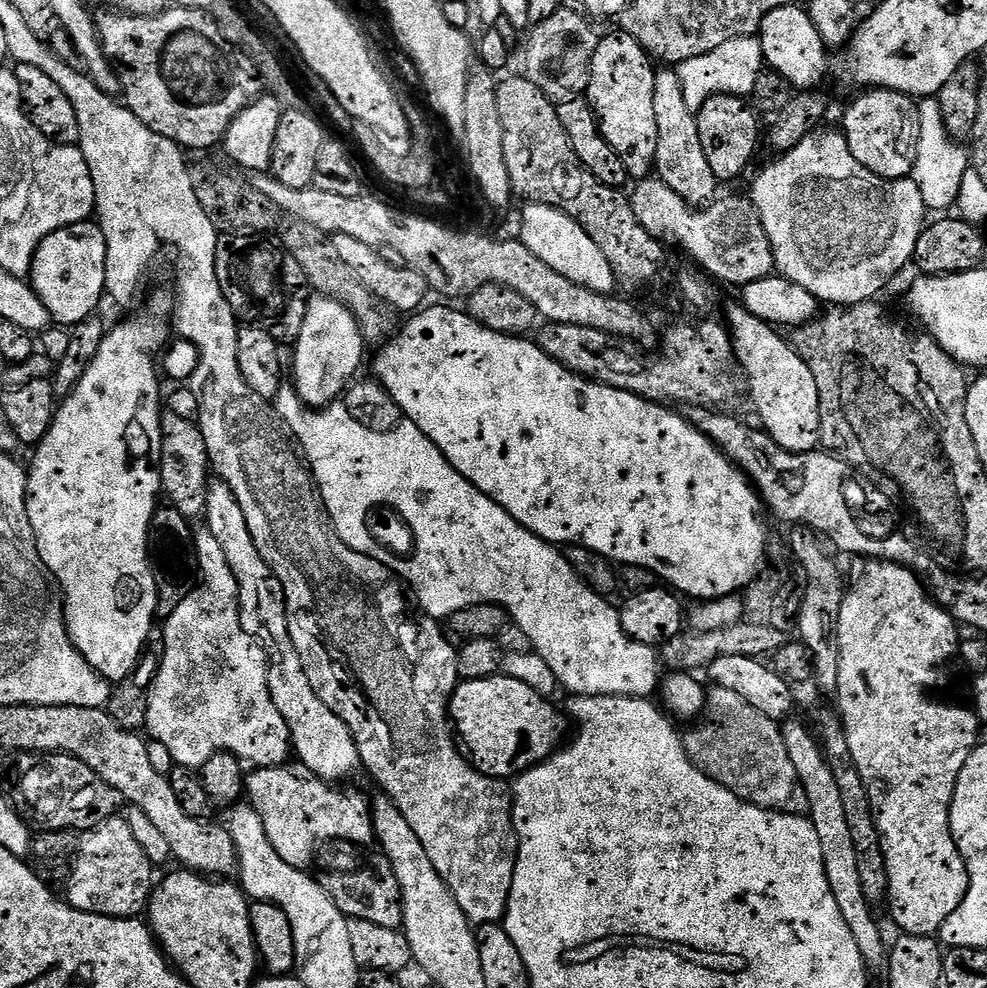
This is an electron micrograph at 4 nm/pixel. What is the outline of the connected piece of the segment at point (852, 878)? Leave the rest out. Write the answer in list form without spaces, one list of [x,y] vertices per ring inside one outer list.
[[[792,718],[783,725],[782,731],[786,746],[790,750],[790,762],[794,762],[794,770],[798,770],[798,778],[806,790],[808,812],[814,830],[818,830],[818,842],[822,842],[822,862],[826,866],[826,882],[830,882],[834,902],[838,902],[838,910],[842,910],[842,918],[846,918],[846,926],[850,926],[854,942],[858,942],[858,950],[865,965],[872,970],[885,967],[888,964],[890,948],[887,943],[884,945],[884,936],[872,917],[873,905],[869,904],[866,894],[862,894],[858,857],[850,835],[850,826],[846,823],[846,809],[842,807],[842,790],[838,782],[834,782],[834,774],[830,770],[823,747],[813,733],[813,737],[808,733],[806,725],[799,724],[796,718]]]

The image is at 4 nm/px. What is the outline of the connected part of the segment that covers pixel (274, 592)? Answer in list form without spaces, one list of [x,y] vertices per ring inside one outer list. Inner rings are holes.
[[[219,478],[213,479],[208,486],[206,527],[214,534],[214,538],[218,538],[218,546],[222,546],[226,562],[230,562],[230,570],[234,570],[240,591],[242,630],[246,630],[250,638],[259,642],[268,656],[270,698],[286,722],[295,759],[329,782],[341,782],[356,771],[361,771],[360,751],[350,726],[346,726],[346,722],[338,718],[338,714],[334,714],[334,710],[330,710],[330,706],[318,698],[318,694],[314,694],[314,686],[310,686],[310,678],[306,678],[302,658],[298,650],[294,650],[282,582],[278,582],[262,554],[258,554],[258,546],[254,546],[254,538],[250,538],[246,514],[242,514],[238,498],[234,498],[230,486],[226,486]]]

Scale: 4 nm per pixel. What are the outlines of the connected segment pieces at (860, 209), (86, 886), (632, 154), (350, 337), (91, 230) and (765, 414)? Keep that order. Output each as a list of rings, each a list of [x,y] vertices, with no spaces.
[[[828,126],[821,127],[819,130],[810,133],[806,138],[802,138],[802,142],[798,142],[798,146],[794,146],[788,152],[777,155],[773,164],[768,164],[756,176],[756,181],[752,184],[752,192],[750,191],[750,199],[755,204],[756,209],[760,211],[762,218],[762,226],[766,230],[766,234],[772,243],[772,253],[776,259],[775,271],[786,277],[790,282],[794,282],[798,286],[802,286],[802,290],[810,290],[810,294],[814,294],[817,301],[823,302],[828,306],[847,306],[850,304],[866,304],[877,299],[876,296],[907,264],[913,263],[916,255],[916,247],[918,246],[918,238],[920,233],[926,227],[926,209],[922,198],[922,190],[918,190],[918,186],[910,178],[903,180],[887,180],[878,174],[874,174],[870,170],[866,170],[866,166],[862,166],[862,162],[858,162],[858,158],[854,158],[854,154],[850,154],[850,146],[846,142],[843,131],[836,130],[831,132]]]
[[[113,818],[102,822],[102,826],[91,828],[88,832],[83,833],[79,837],[79,841],[80,851],[76,854],[71,873],[66,881],[67,903],[71,904],[73,908],[99,916],[139,917],[147,909],[154,891],[154,879],[152,880],[154,865],[146,858],[146,854],[142,854],[142,846],[138,846],[127,819]]]
[[[623,30],[615,31],[616,32],[610,33],[605,40],[603,37],[603,39],[597,43],[596,49],[594,50],[586,99],[596,112],[596,120],[600,124],[600,133],[606,138],[606,142],[610,142],[610,146],[614,146],[614,154],[618,154],[618,158],[622,158],[622,163],[625,164],[629,177],[631,177],[633,181],[639,182],[653,175],[656,166],[656,155],[658,154],[658,121],[654,118],[654,78],[656,77],[657,69],[655,67],[652,68],[652,64],[654,65],[653,57],[648,55],[648,51],[646,51],[629,32]]]
[[[319,294],[313,297],[313,300],[307,301],[308,309],[306,310],[306,322],[302,322],[302,334],[294,342],[296,361],[293,362],[292,368],[296,371],[296,376],[294,375],[296,393],[309,408],[319,410],[337,403],[338,398],[343,397],[346,389],[353,383],[357,375],[355,372],[359,370],[360,363],[364,360],[366,341],[364,335],[360,333],[356,315],[342,301]]]
[[[85,222],[54,230],[34,254],[30,283],[57,325],[75,326],[93,315],[106,296],[106,238],[99,224]]]
[[[743,303],[736,305],[728,312],[726,327],[732,334],[732,345],[736,351],[742,370],[748,376],[748,391],[750,401],[760,415],[759,423],[778,446],[791,452],[811,452],[820,444],[820,399],[818,398],[818,382],[814,382],[814,374],[810,374],[810,366],[794,351],[791,343],[779,336],[773,325],[766,323],[762,318],[750,314]]]

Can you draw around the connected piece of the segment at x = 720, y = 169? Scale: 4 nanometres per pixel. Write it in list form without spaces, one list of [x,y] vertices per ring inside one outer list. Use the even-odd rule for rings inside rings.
[[[711,96],[696,113],[698,122],[698,138],[702,138],[702,151],[706,154],[706,162],[710,162],[710,170],[714,170],[717,181],[736,180],[751,164],[756,156],[756,147],[762,144],[762,128],[757,113],[747,99],[739,96]]]

